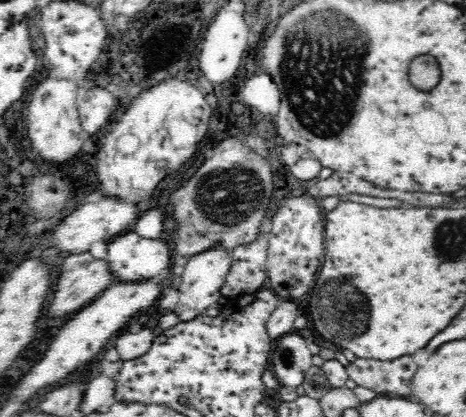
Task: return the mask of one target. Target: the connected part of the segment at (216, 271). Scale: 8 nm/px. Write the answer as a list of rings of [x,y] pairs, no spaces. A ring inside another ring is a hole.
[[[216,243],[210,248],[189,257],[184,272],[176,278],[180,282],[180,284],[176,284],[179,302],[175,306],[174,312],[180,317],[181,321],[192,320],[192,318],[202,315],[202,312],[205,312],[216,302],[220,302],[220,298],[223,296],[222,286],[226,284],[226,278],[230,274],[232,262],[234,262],[231,250],[224,247],[222,243]]]

